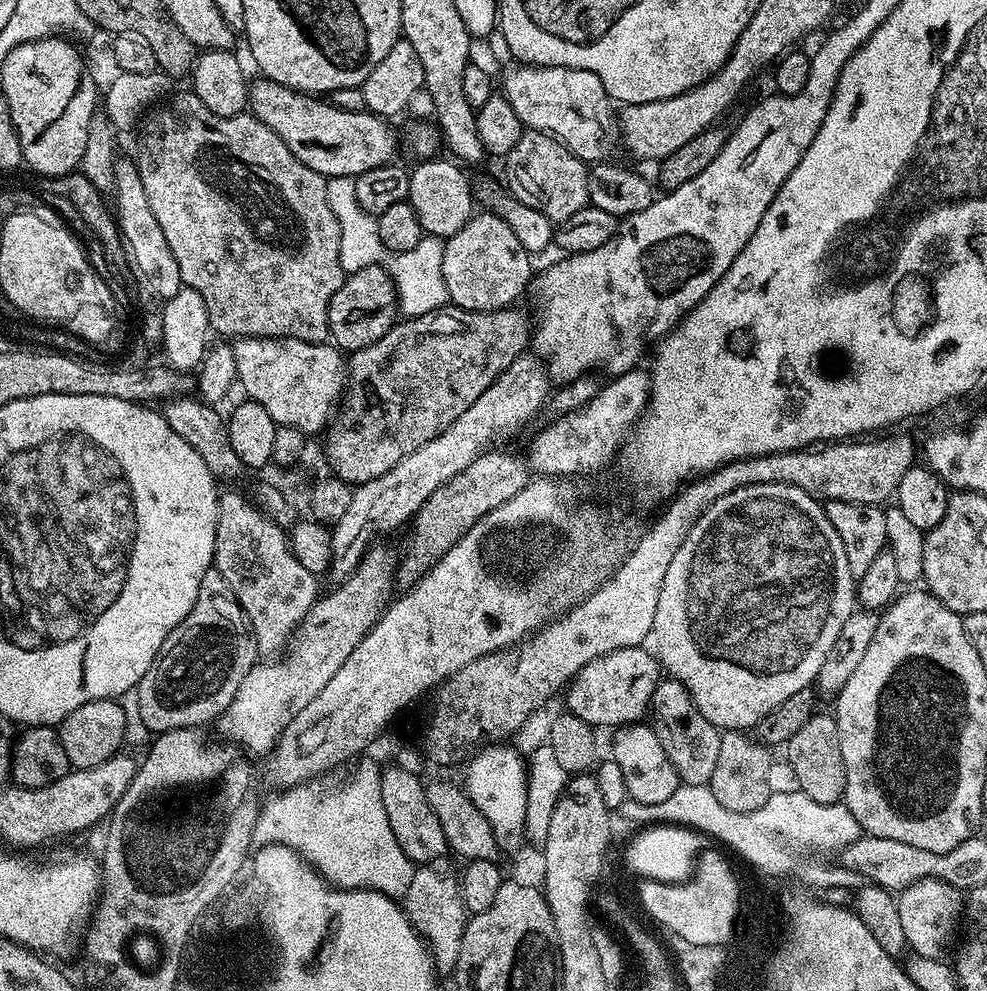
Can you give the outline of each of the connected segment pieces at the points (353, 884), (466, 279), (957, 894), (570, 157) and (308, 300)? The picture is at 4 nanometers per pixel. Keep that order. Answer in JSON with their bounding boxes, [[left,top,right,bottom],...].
[[253,772,417,898],[442,210,533,312],[896,880,966,958],[506,130,589,222],[134,90,346,344]]

